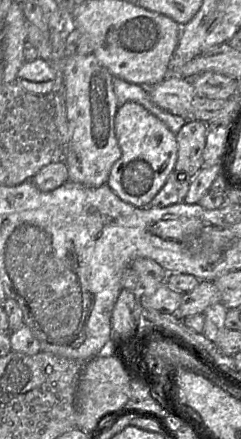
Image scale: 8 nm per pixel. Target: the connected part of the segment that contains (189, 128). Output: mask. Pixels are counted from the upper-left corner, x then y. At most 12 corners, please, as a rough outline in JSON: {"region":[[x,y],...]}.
{"region":[[189,119],[176,134],[175,169],[204,167],[207,124]]}

